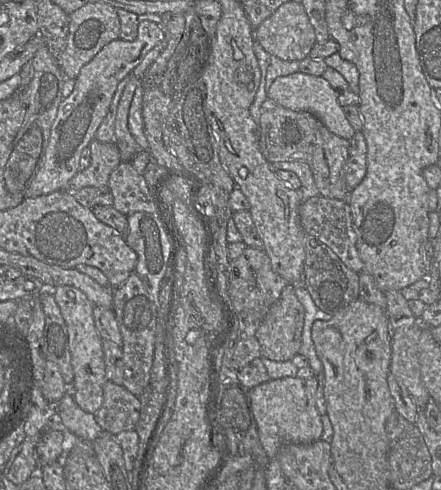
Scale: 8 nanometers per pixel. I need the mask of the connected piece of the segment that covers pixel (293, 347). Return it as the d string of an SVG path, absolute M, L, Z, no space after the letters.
M287 284L256 331L262 357L288 361L297 355L304 318L305 309L295 294L295 286Z

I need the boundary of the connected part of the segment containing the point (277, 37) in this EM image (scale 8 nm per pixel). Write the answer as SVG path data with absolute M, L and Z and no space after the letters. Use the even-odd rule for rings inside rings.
M302 3L282 4L255 31L255 40L269 53L286 61L301 61L316 44L315 31Z

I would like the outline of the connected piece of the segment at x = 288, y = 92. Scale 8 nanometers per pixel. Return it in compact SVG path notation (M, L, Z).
M302 72L281 76L274 80L266 93L267 98L274 100L284 108L312 113L321 120L330 132L339 137L350 140L356 133L347 120L343 107L338 102L339 92L322 76L312 76Z

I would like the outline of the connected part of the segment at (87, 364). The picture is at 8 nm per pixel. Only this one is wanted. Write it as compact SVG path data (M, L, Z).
M61 285L49 290L52 292L54 299L60 308L62 317L65 321L67 328L68 346L71 355L71 365L74 372L73 383L72 385L68 385L71 387L71 395L74 401L82 410L95 414L103 403L103 386L107 381L107 376L105 370L104 352L102 347L103 339L96 329L93 317L94 304L81 290L73 286Z

